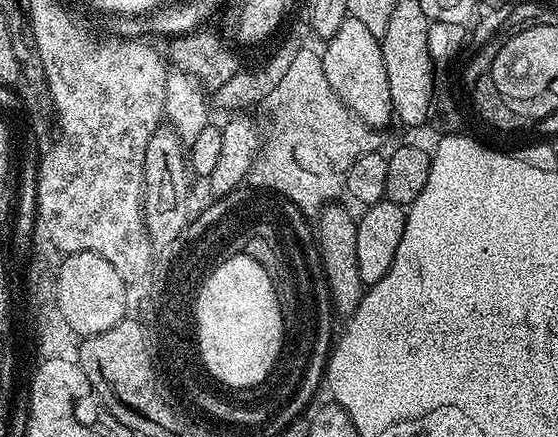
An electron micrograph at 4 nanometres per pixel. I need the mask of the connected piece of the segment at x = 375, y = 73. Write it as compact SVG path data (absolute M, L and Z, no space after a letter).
M348 16L345 23L322 46L321 56L325 67L325 79L329 79L329 87L349 107L357 119L372 127L384 127L393 121L391 112L391 96L389 95L389 75L385 75L385 59L380 38L365 27L358 16Z

